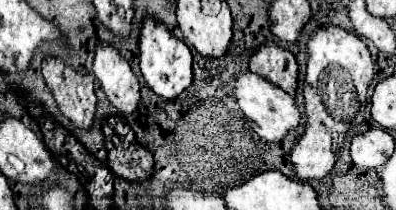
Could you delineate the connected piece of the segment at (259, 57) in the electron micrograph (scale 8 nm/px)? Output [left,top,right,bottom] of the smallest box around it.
[249,43,299,97]

